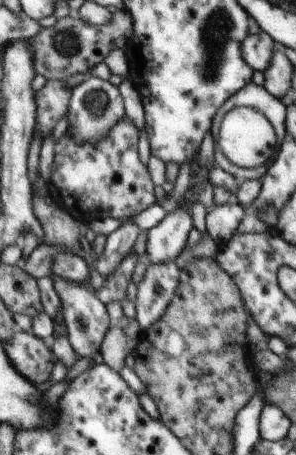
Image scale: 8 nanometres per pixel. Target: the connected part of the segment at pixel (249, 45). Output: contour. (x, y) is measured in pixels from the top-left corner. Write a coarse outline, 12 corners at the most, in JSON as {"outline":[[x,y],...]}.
{"outline":[[265,32],[244,37],[240,53],[252,70],[266,72],[274,47]]}

